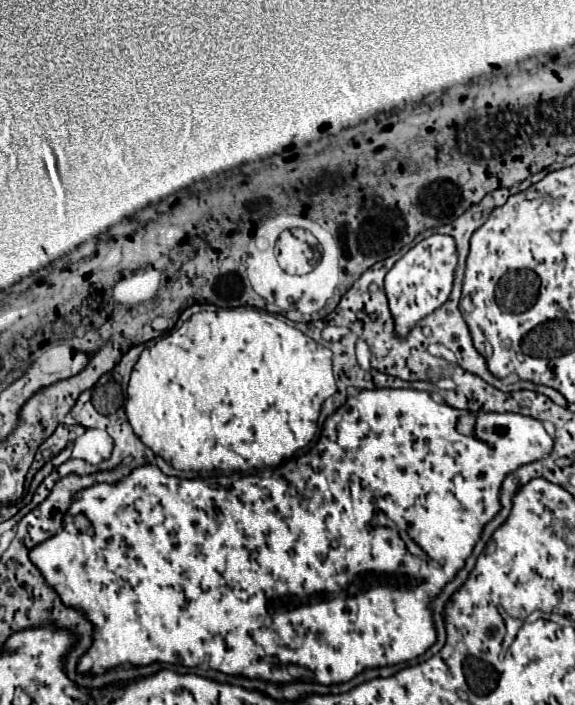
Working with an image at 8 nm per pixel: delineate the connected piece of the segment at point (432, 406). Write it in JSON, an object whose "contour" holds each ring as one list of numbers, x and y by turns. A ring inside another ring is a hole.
{"contour":[[361,390,359,398,347,398,347,402,325,420,319,442,301,458,279,466,273,476,265,480,265,486,259,476,177,478,163,474,155,464,145,464,135,468,117,484,103,482,83,488,81,498,72,502,63,517,63,532,57,532,29,552,33,564,41,570,45,582,61,596,61,600,65,600,69,608,81,608,81,612,85,612,85,616,97,624,93,648,89,648,89,652,85,652,85,656,79,660,77,672,93,672,95,676,125,664,147,666,153,662,195,668,207,660,213,670,229,676,259,678,275,684,289,684,293,679,311,682,315,676,315,682,333,686,349,682,367,668,395,666,425,654,437,642,437,630,429,602,437,598,465,566,465,560,479,542,485,524,489,524,489,520,493,520,493,516,497,516,501,510,499,492,505,476,513,474,523,464,541,460,553,448,553,438,547,434,543,424,531,416,513,412,477,412,473,432,461,434,457,430,457,422,465,414,467,410,457,410,445,402,435,402,429,392,421,390],[77,515,87,518,85,530,75,526,74,517]]}

